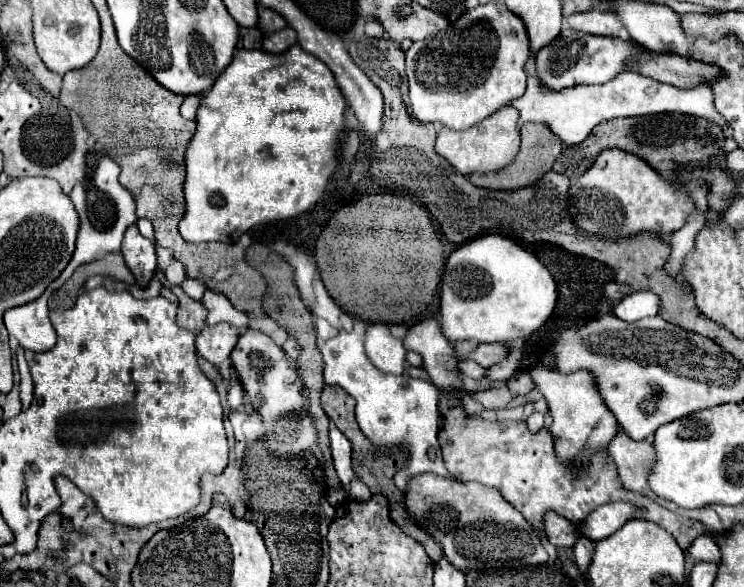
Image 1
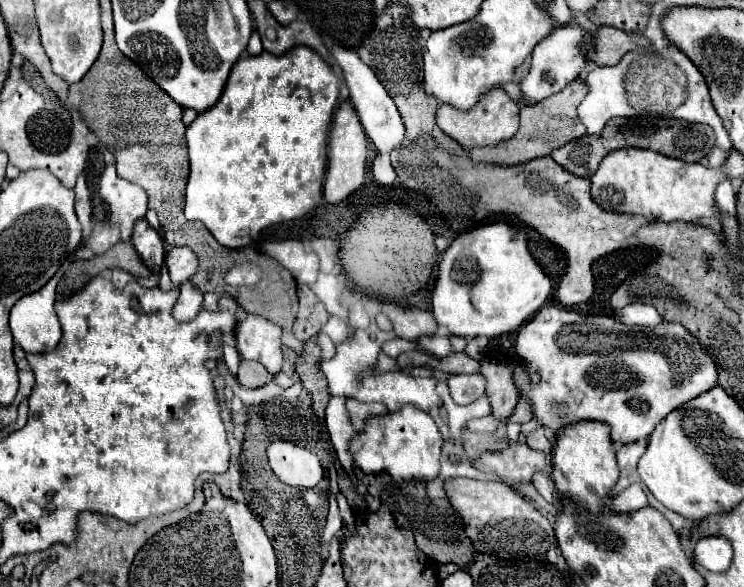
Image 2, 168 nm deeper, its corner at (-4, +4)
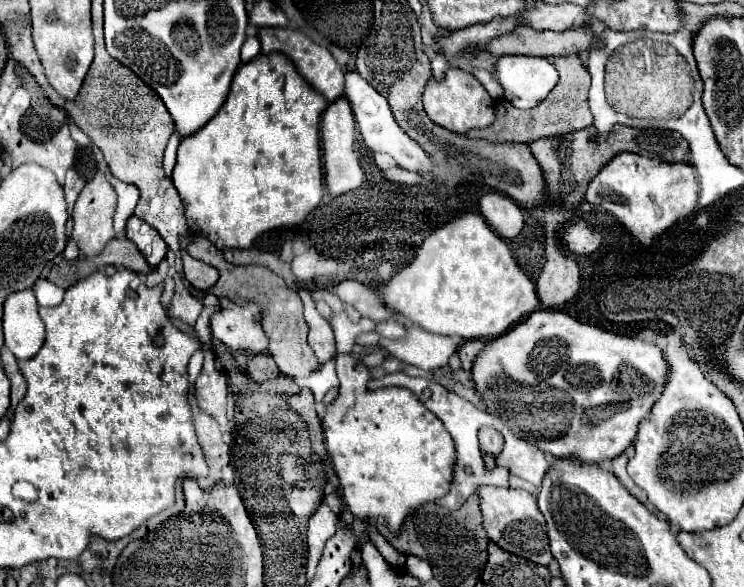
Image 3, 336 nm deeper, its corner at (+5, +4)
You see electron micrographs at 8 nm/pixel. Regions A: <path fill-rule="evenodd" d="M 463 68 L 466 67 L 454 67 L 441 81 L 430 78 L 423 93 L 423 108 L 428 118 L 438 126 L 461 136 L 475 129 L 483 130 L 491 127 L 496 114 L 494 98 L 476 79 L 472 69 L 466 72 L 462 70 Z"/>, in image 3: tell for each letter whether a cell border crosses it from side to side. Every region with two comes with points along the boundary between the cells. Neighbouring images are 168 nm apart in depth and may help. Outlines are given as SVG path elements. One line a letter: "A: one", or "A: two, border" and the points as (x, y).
A: one

